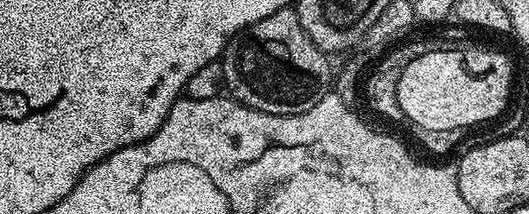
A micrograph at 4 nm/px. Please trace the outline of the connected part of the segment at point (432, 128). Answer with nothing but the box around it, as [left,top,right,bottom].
[398,49,512,135]

